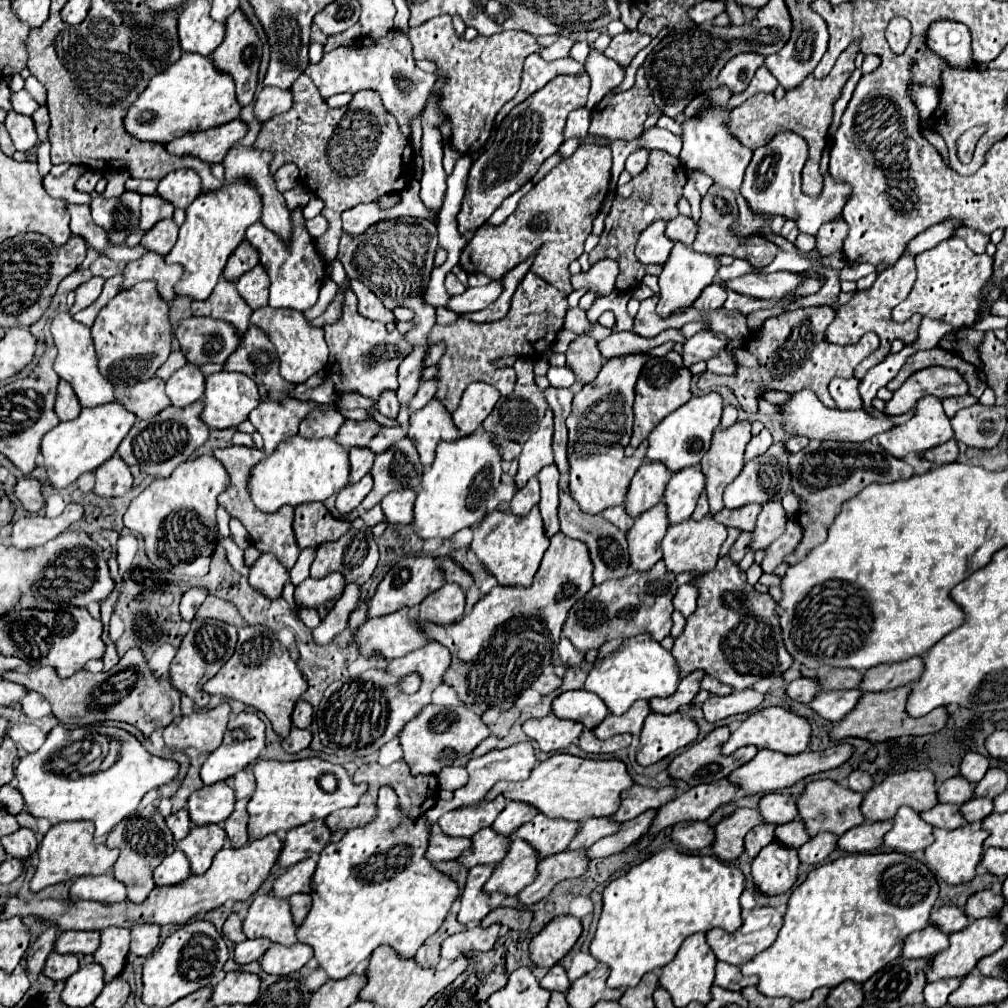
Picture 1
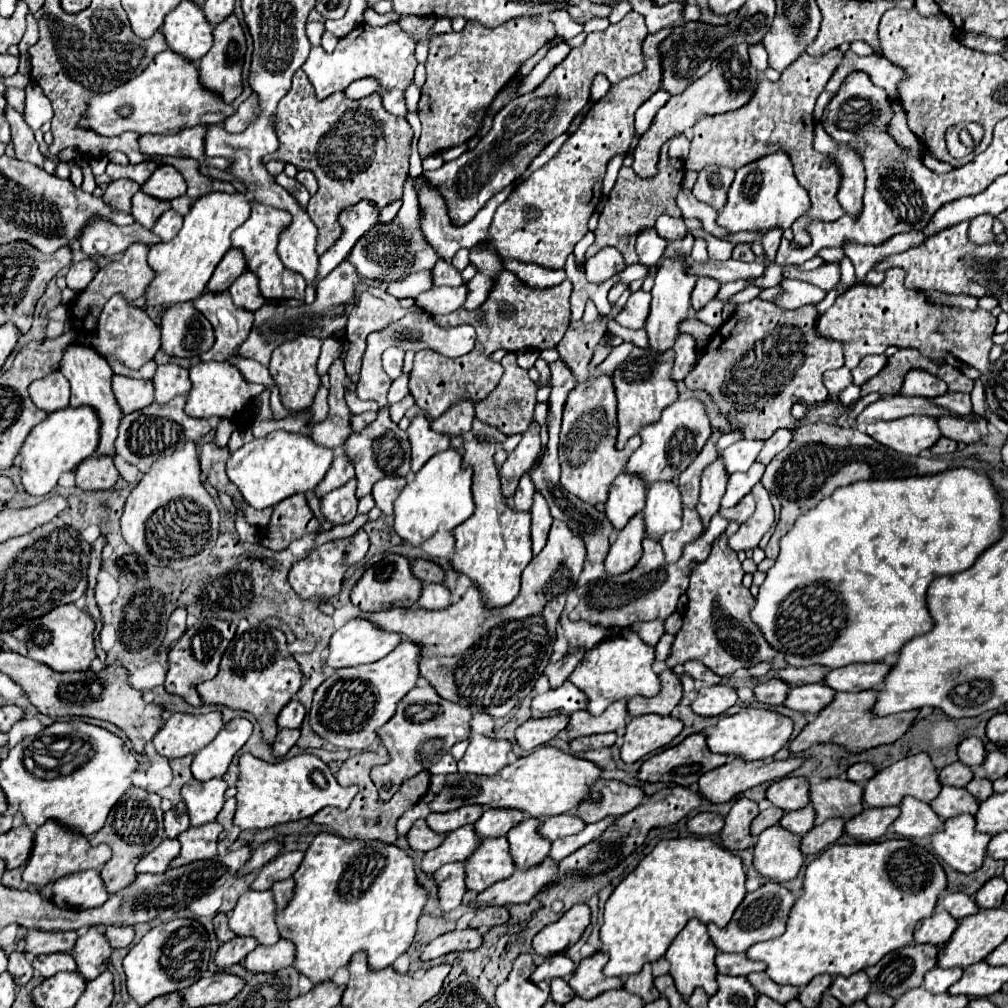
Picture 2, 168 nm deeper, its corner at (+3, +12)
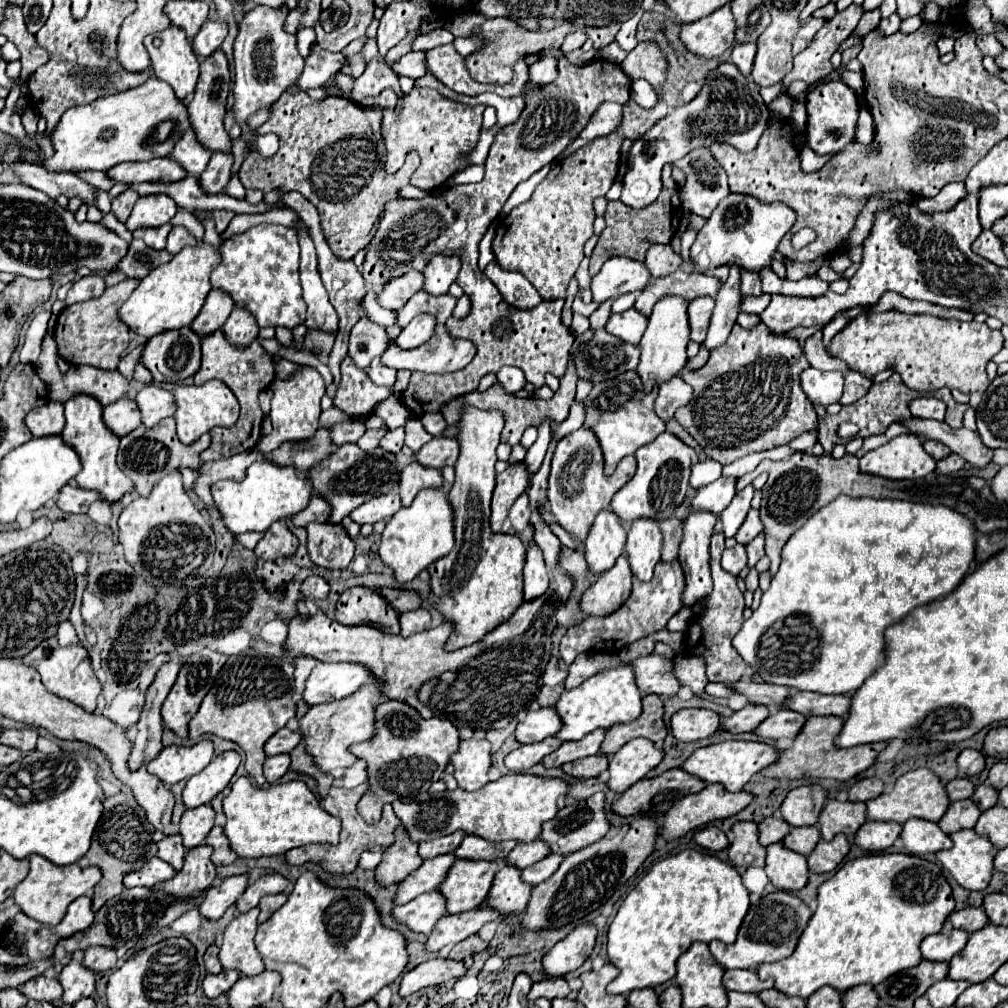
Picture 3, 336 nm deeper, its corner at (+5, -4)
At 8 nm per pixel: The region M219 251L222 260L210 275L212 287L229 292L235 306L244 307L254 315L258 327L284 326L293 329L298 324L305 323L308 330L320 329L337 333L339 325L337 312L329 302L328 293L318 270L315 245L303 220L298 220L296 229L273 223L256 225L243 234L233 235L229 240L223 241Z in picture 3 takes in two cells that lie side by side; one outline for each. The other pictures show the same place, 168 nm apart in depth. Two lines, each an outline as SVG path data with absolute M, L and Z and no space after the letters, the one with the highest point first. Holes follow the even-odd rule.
M301 219L298 220L295 230L300 247L299 279L304 303L307 304L306 328L337 333L339 319L332 303L329 302L328 293L320 277L318 257L312 237Z
M262 223L223 241L219 251L222 260L210 275L212 287L229 292L235 306L244 307L254 315L258 327L293 329L305 323L307 304L299 279L300 247L295 229Z

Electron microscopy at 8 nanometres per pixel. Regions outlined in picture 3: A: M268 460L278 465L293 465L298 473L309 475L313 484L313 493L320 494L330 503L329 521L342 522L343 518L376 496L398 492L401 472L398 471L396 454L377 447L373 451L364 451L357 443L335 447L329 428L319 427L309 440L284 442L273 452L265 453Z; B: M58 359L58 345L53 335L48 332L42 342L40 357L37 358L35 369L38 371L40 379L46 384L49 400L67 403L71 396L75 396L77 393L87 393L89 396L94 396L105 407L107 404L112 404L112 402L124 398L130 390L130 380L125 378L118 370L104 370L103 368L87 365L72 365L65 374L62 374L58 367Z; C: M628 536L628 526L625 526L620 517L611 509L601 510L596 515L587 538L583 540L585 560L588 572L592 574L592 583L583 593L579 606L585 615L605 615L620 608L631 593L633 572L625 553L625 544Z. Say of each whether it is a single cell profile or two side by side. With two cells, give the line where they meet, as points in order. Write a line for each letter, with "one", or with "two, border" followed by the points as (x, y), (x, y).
A: two, border (335, 447), (329, 455), (316, 463), (308, 473)
B: one
C: two, border (624, 553), (606, 570), (593, 576)

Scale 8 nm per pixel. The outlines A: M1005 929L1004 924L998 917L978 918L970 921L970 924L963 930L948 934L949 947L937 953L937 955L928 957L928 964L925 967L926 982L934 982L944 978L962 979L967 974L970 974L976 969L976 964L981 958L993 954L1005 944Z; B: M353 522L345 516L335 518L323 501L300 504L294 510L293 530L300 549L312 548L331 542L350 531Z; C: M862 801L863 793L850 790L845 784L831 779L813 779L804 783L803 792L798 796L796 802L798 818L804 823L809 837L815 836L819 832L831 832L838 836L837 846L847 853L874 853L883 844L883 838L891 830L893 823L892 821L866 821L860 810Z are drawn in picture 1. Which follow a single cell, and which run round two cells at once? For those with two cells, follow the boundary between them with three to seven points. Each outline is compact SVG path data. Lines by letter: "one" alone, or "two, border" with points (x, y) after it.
A: one
B: one
C: two, border (865, 821), (847, 829), (838, 837)

